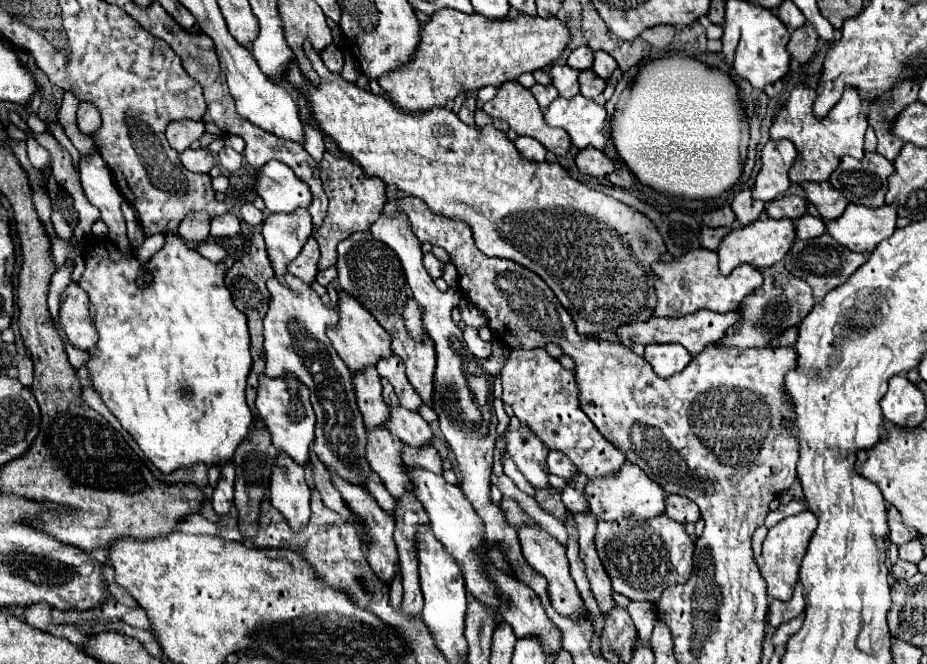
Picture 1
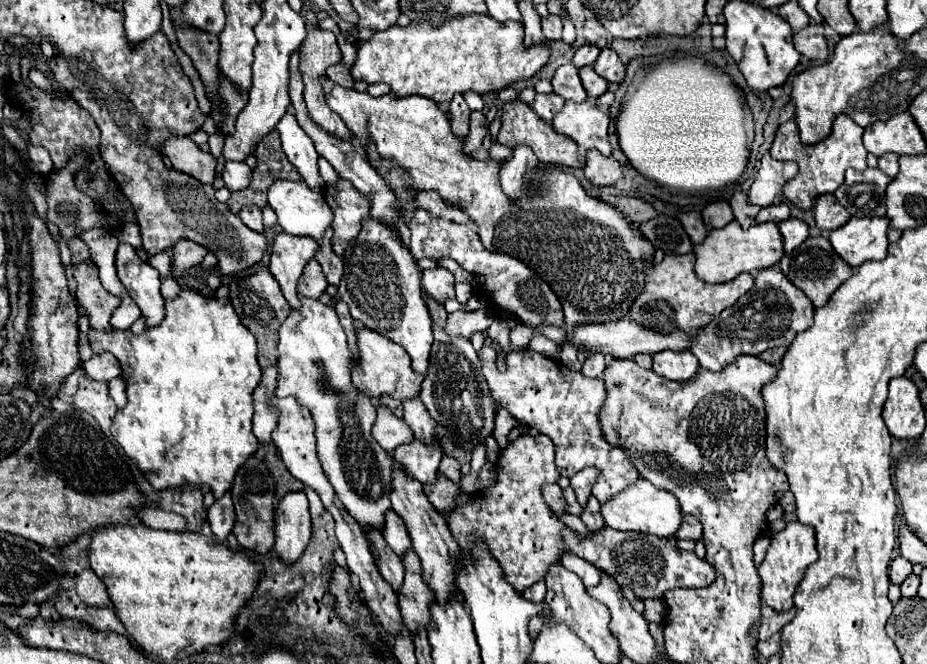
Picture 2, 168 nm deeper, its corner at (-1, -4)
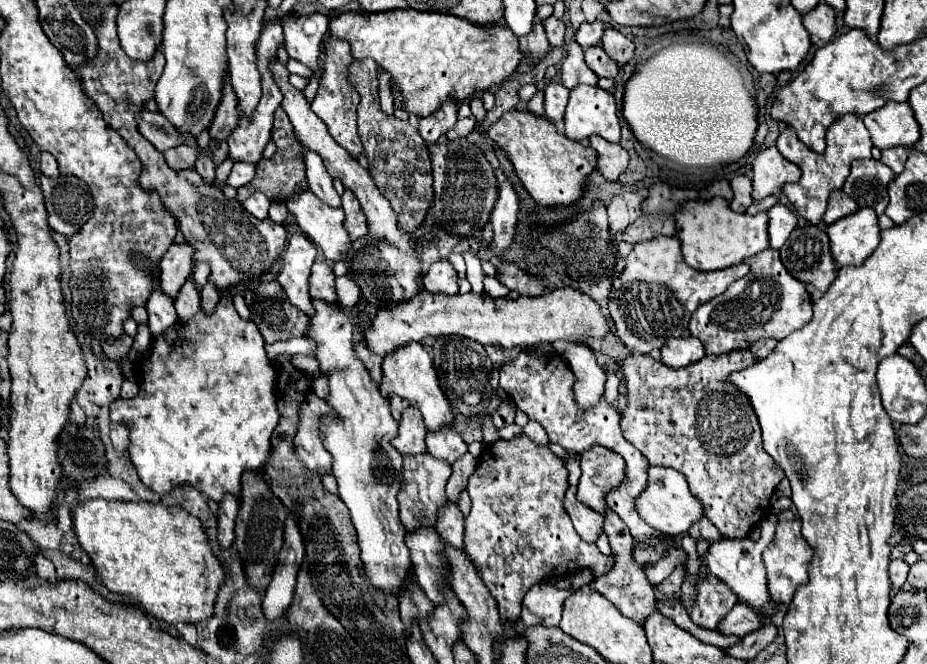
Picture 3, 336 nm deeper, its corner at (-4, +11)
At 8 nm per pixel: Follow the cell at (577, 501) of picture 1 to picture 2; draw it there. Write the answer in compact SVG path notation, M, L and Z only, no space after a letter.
M589 496L589 502L587 502L587 506L583 508L583 512L581 512L579 518L585 522L585 526L587 526L591 532L599 530L599 528L605 524L603 518L601 518L601 514L599 514L599 500L597 500L595 496Z

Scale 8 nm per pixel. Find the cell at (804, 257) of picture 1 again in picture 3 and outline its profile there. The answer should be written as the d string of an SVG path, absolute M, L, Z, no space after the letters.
M798 225L790 233L788 241L782 245L780 259L782 259L784 267L788 269L788 273L806 285L812 301L820 299L828 291L832 281L836 279L836 265L830 255L830 243L828 243L828 235L826 235L824 225L808 225L808 227Z

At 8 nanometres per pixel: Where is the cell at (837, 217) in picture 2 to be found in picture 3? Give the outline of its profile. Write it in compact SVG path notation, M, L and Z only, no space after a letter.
M832 191L830 195L830 201L828 201L828 209L824 213L824 223L830 225L846 215L852 215L858 211L858 205L856 201L852 201L844 191Z

